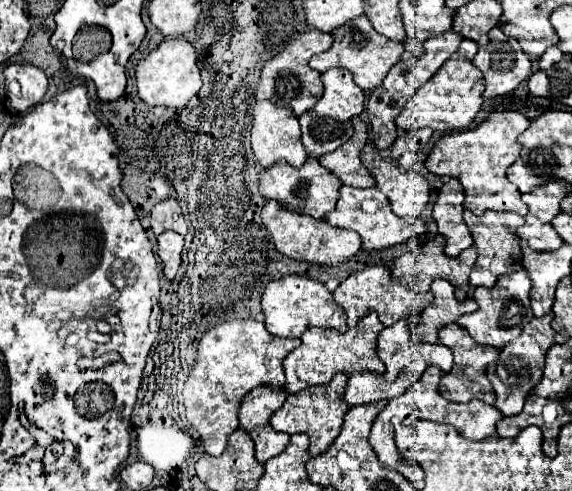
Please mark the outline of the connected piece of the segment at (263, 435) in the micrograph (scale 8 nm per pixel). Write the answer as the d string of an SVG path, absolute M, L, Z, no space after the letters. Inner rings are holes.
M270 384L254 388L242 398L242 406L238 412L240 426L254 440L256 460L262 464L268 462L272 456L278 456L282 450L286 450L290 442L288 434L276 432L270 426L270 416L284 404L284 400L286 400L284 388L270 388Z

